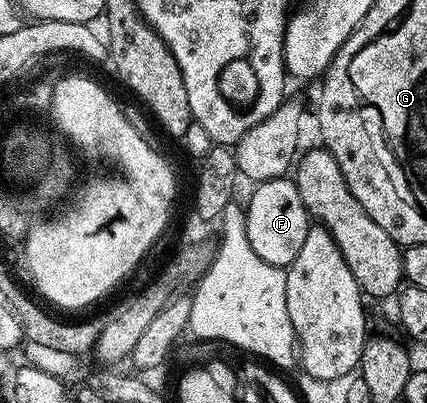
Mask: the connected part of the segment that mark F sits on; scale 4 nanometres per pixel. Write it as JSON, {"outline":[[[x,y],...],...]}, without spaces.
{"outline":[[[287,176],[258,183],[252,190],[255,191],[251,199],[245,202],[249,244],[253,252],[261,256],[261,260],[286,268],[295,259],[297,252],[301,252],[301,244],[305,244],[309,229],[309,215],[301,200],[301,192],[297,192],[294,181]]]}

